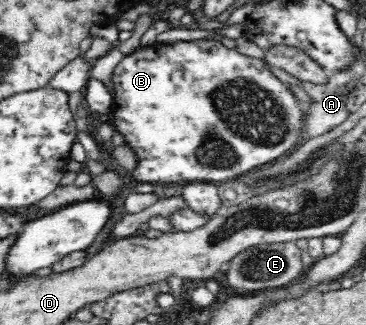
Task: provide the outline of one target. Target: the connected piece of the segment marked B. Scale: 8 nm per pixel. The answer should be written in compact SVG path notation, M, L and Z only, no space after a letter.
M220 38L179 41L172 45L156 41L150 45L140 46L133 52L126 54L113 69L109 88L112 103L107 114L107 123L112 126L115 133L123 135L123 143L135 153L137 162L132 177L143 183L158 185L158 183L178 183L179 181L223 182L290 153L298 146L298 141L303 134L301 130L304 114L296 105L288 86L270 72L268 64L264 60L250 58L238 54L234 49L227 49Z

